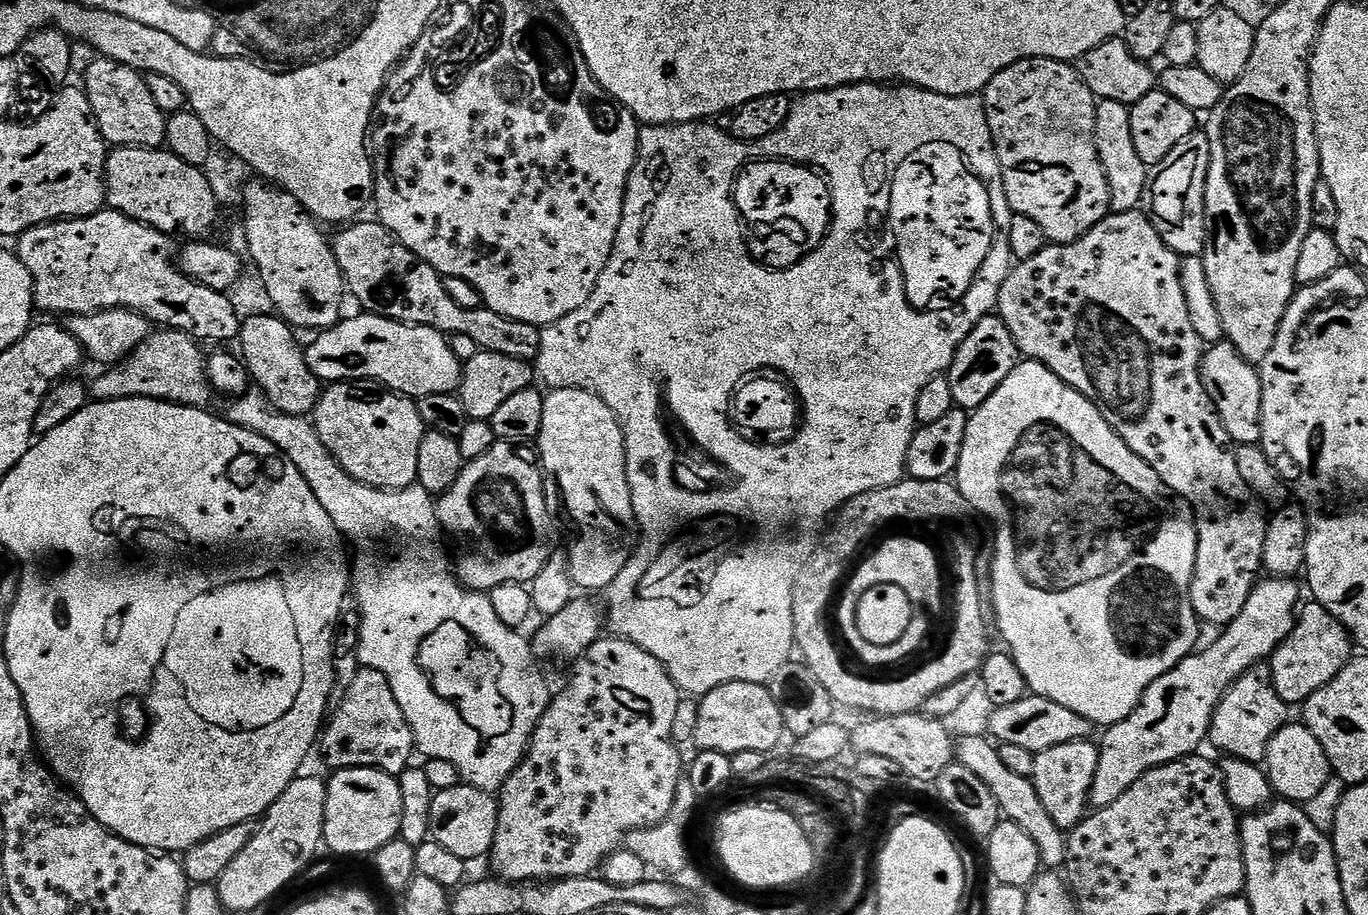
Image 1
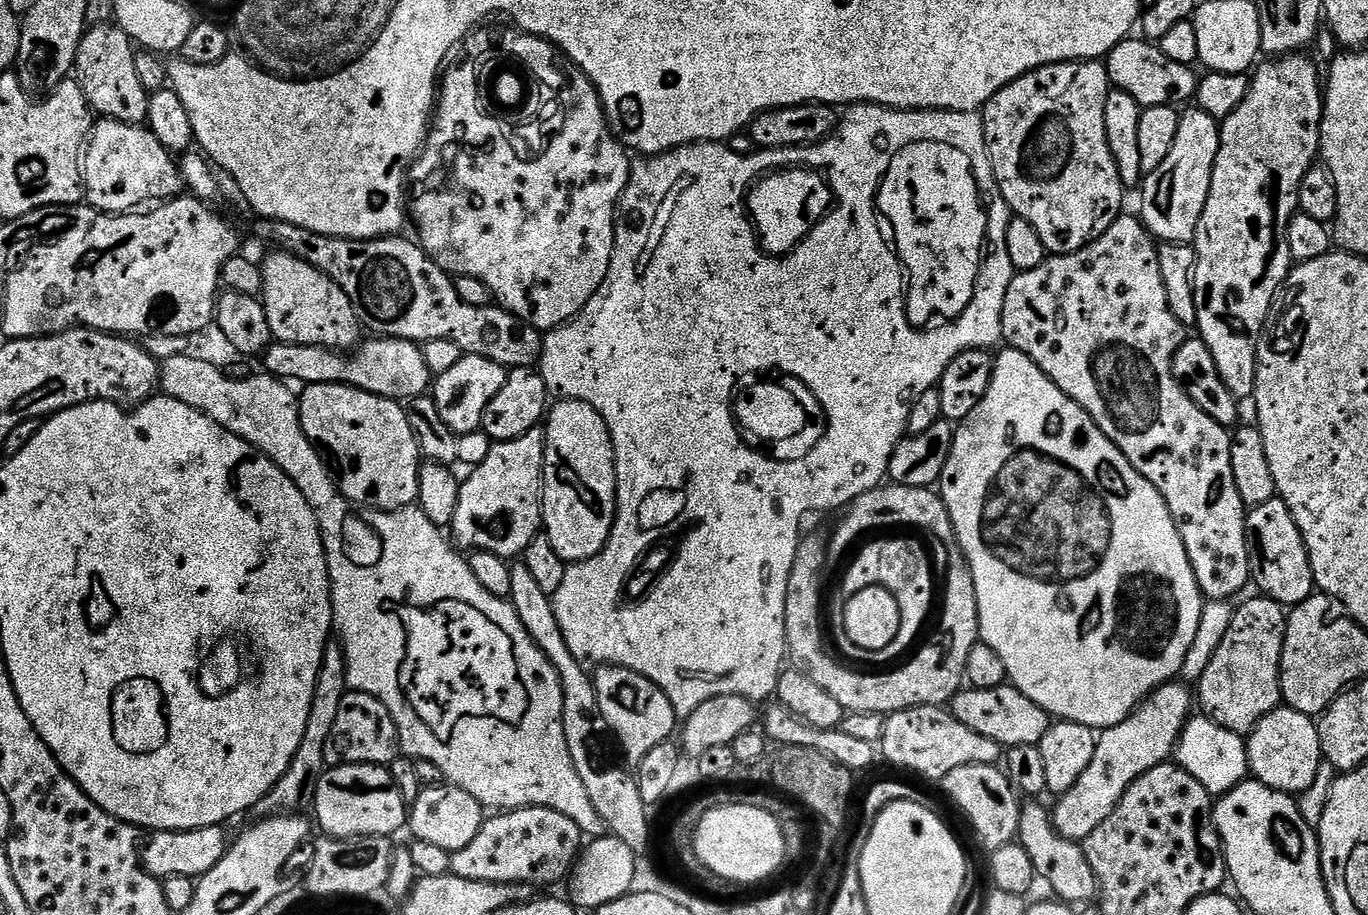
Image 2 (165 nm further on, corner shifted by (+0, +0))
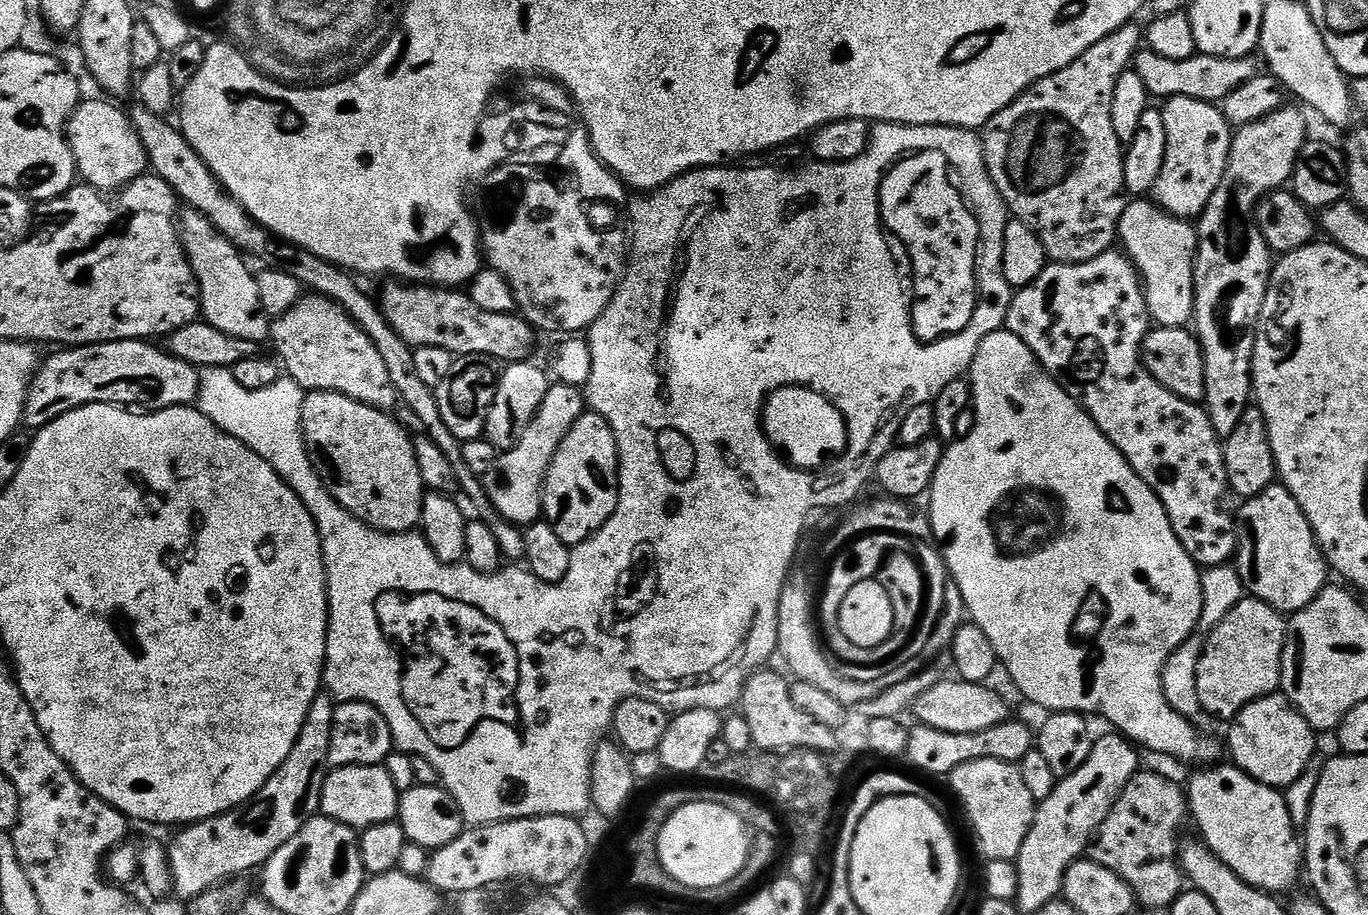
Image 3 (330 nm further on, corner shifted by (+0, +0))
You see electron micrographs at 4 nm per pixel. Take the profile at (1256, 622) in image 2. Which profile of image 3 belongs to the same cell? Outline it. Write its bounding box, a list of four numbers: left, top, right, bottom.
[1198,598,1288,722]

